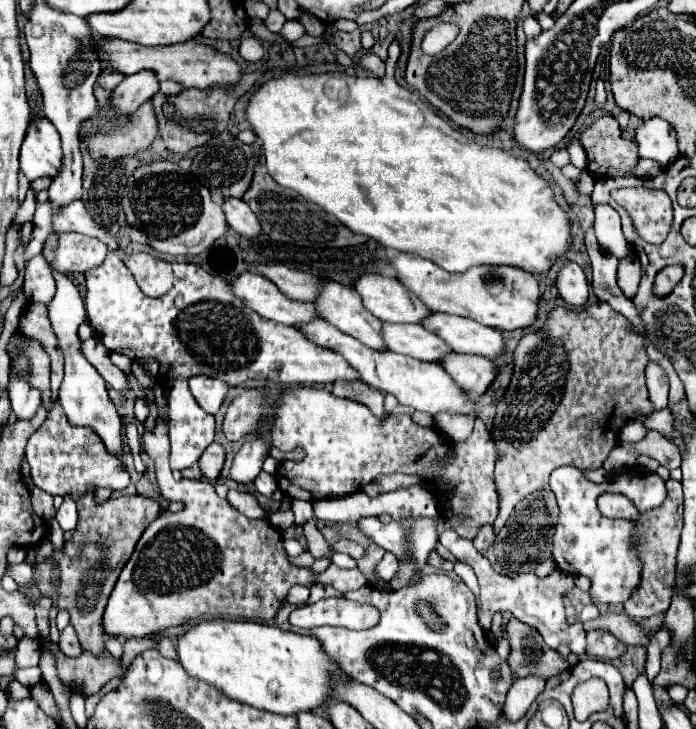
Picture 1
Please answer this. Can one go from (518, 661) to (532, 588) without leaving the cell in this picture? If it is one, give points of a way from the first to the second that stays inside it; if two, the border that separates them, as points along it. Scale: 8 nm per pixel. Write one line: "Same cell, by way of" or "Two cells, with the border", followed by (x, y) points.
Two cells, with the border (513, 618), (518, 619), (521, 623), (524, 623), (525, 625), (534, 627), (541, 634), (541, 637), (543, 637), (543, 641), (551, 649), (557, 650)

